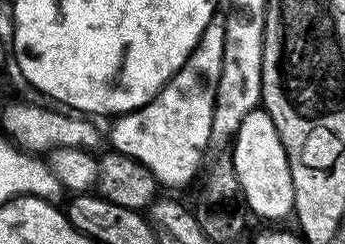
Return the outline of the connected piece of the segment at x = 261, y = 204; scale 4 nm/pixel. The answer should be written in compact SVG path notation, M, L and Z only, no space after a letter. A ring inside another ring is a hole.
M265 108L248 112L240 124L237 134L232 139L234 150L233 177L238 183L240 198L258 218L290 218L294 212L294 185L288 156L284 144L272 124Z

